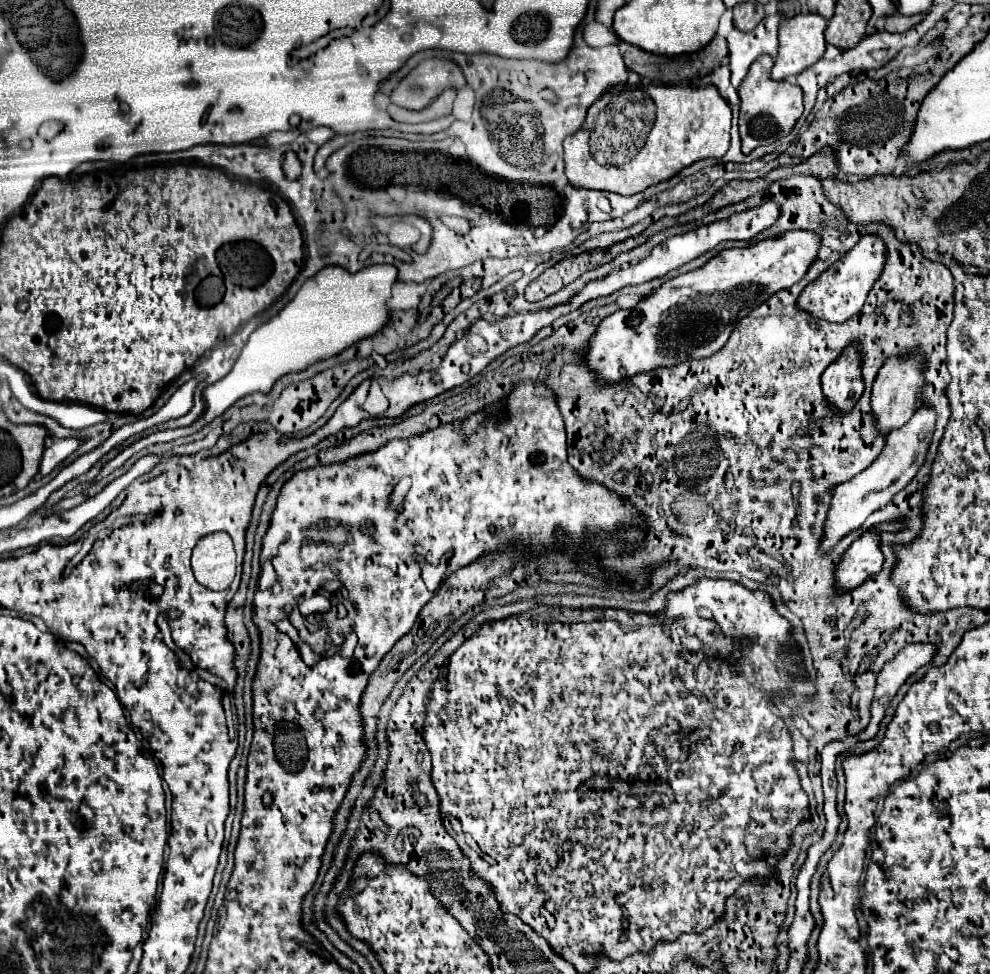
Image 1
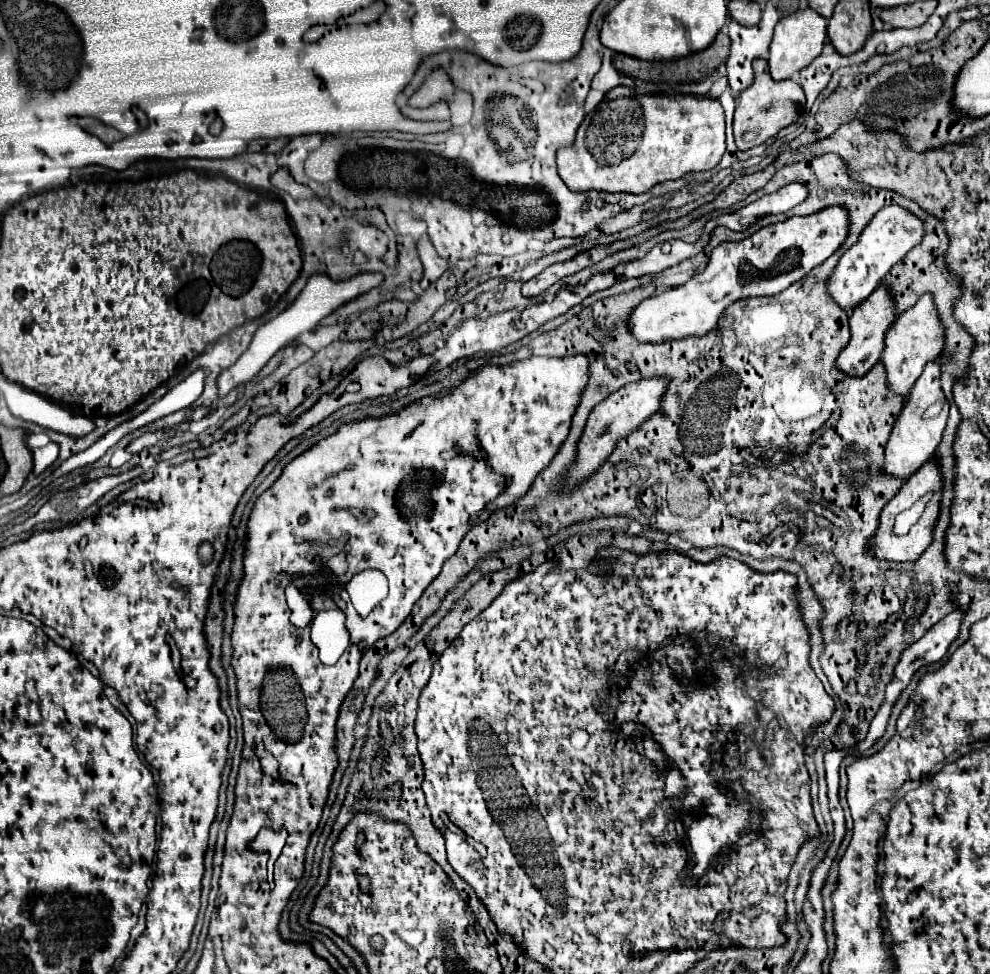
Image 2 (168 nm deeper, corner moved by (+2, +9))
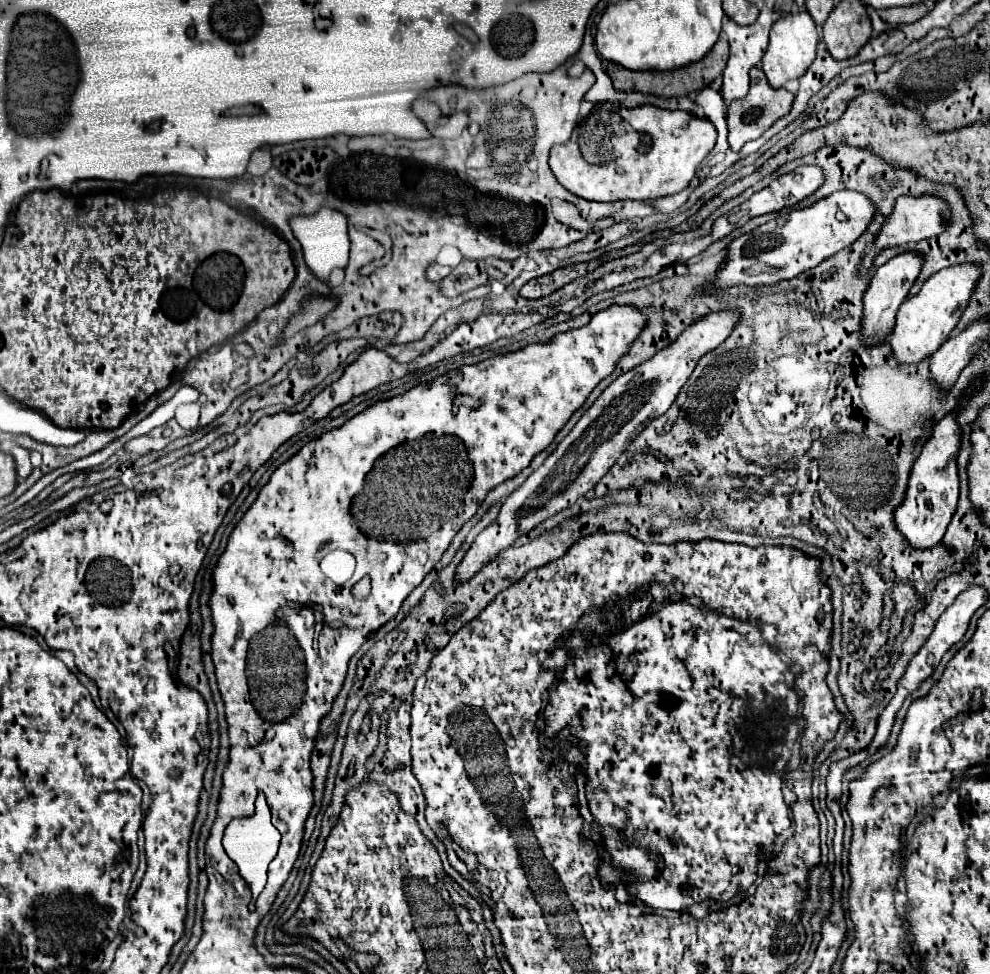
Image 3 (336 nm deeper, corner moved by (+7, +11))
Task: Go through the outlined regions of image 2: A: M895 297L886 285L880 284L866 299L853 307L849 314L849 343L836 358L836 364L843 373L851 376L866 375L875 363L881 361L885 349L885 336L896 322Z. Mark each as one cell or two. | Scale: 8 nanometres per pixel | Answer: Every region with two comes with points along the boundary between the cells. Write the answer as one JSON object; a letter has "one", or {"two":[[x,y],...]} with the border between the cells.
{"A":"one"}

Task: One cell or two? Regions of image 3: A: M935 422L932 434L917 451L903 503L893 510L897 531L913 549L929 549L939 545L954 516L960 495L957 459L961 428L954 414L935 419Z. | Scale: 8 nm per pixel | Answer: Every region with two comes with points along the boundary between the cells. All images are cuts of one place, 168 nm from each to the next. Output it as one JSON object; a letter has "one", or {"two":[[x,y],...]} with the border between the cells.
{"A":"one"}

